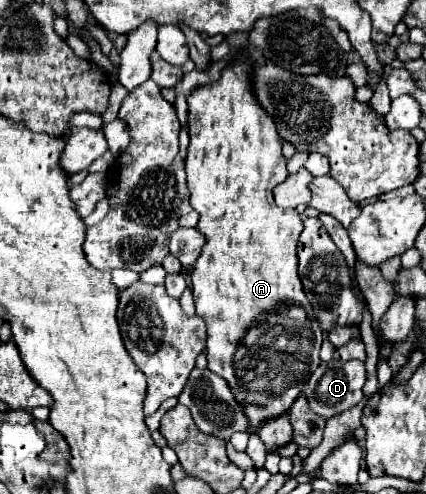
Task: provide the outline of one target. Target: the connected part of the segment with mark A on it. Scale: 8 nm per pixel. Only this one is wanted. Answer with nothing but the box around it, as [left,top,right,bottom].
[186,62,320,432]

